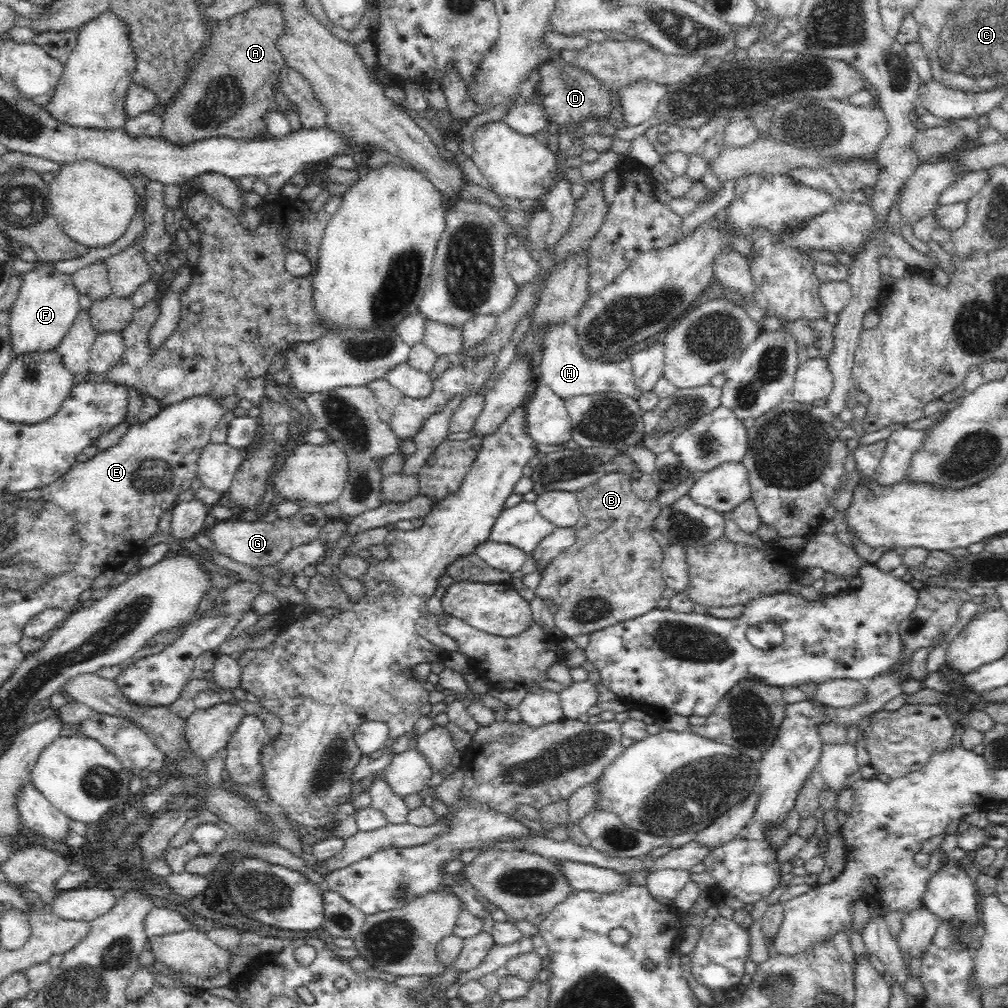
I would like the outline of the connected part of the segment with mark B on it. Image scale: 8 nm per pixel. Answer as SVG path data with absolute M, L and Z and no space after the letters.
M614 471L575 492L581 510L574 526L576 544L546 564L540 584L534 591L535 596L542 598L550 608L555 624L564 637L590 634L600 628L642 616L656 608L662 592L667 588L661 573L663 549L652 536L652 522L660 514L661 508L658 497L666 490L659 490L654 500L642 500L632 492L630 482L628 475Z

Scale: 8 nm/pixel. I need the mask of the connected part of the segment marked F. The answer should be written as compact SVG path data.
M38 262L38 267L21 275L18 299L10 313L10 335L12 335L12 354L32 354L56 348L72 327L81 311L78 289L72 274L63 274L55 269L54 263Z

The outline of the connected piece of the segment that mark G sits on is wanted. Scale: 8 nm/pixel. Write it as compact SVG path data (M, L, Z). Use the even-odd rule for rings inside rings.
M306 503L302 504L295 514L285 518L279 517L272 522L262 520L243 522L239 518L219 520L214 525L206 528L206 536L214 543L214 549L224 554L224 556L228 556L236 562L259 568L264 565L276 565L286 556L289 550L300 545L316 542L319 539L320 530L330 522L328 519L329 517L321 507ZM306 514L312 514L318 522L314 525L304 523L302 516L306 516Z

